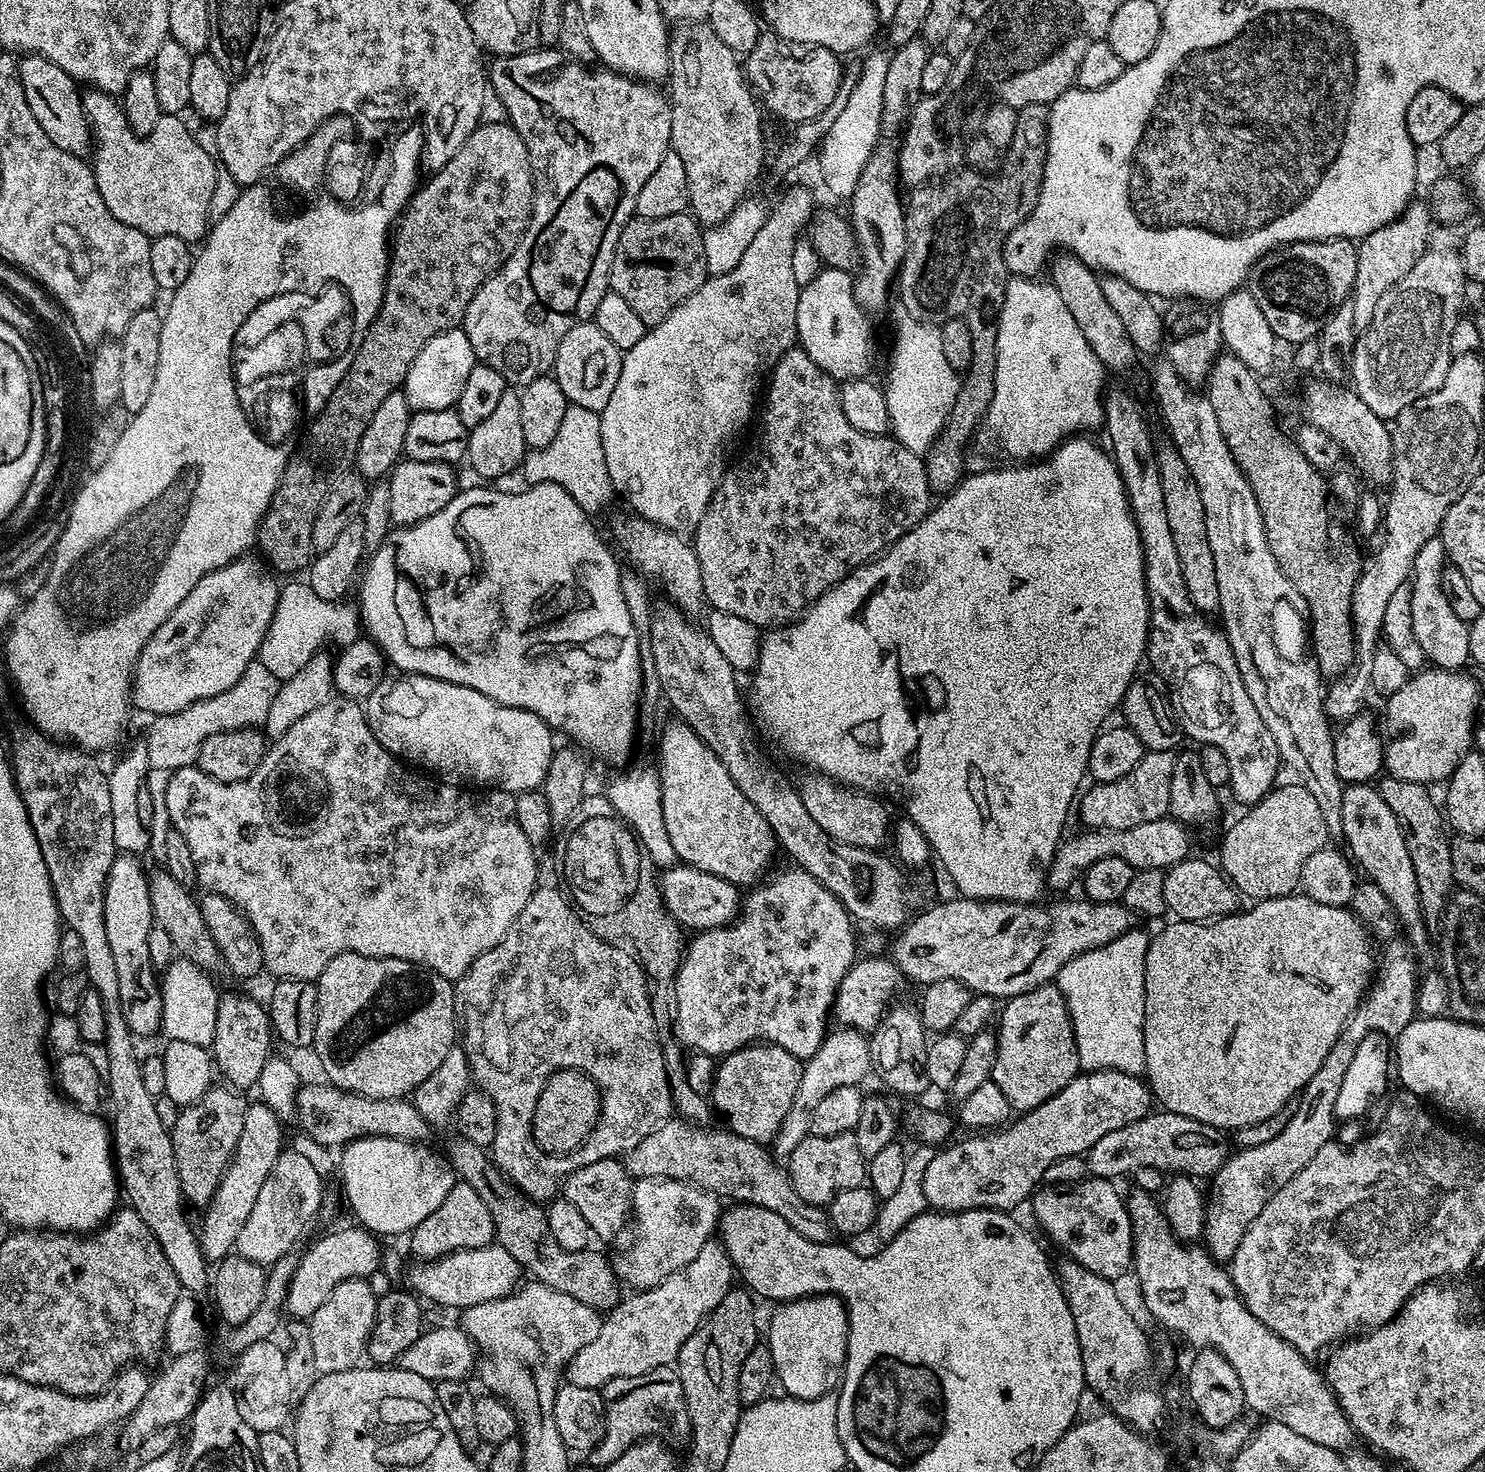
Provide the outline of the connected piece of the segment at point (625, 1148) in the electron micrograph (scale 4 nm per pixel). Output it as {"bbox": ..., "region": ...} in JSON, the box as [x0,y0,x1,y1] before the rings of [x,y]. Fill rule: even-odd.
{"bbox":[454,886,673,1201],"region":[[[555,886],[537,887],[536,891],[532,893],[530,902],[526,902],[526,906],[522,906],[522,914],[518,914],[518,918],[514,918],[514,922],[510,926],[510,930],[506,930],[506,938],[502,938],[502,942],[498,942],[498,946],[482,953],[472,963],[467,974],[455,981],[454,1006],[456,1007],[458,1032],[462,1037],[462,1047],[468,1059],[471,1079],[474,1081],[475,1087],[484,1092],[496,1107],[496,1130],[494,1142],[490,1145],[492,1163],[530,1200],[551,1201],[561,1191],[562,1181],[569,1173],[582,1166],[590,1166],[590,1162],[623,1157],[630,1150],[634,1150],[634,1146],[638,1146],[638,1142],[642,1142],[642,1138],[646,1138],[646,1134],[653,1132],[658,1124],[664,1123],[673,1115],[670,1083],[667,1081],[662,1050],[656,1040],[656,1023],[652,1017],[652,1007],[648,997],[648,979],[644,977],[640,961],[627,947],[617,946],[615,943],[598,938],[598,934],[591,932],[578,918],[576,909],[566,902],[566,898],[562,898],[559,888]],[[562,1068],[576,1068],[597,1084],[601,1096],[601,1110],[597,1124],[582,1144],[563,1156],[551,1156],[540,1151],[539,1146],[535,1144],[535,1138],[532,1137],[532,1123],[534,1122],[535,1104],[538,1102],[538,1096],[542,1093],[544,1084],[550,1076]]]}

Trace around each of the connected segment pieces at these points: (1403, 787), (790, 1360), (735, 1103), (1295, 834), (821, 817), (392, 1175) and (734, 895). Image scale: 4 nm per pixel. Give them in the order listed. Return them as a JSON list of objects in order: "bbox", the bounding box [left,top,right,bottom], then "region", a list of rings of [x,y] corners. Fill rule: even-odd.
[{"bbox":[1378,775,1454,930],"region":[[[1385,775],[1379,781],[1378,789],[1387,806],[1390,806],[1390,811],[1394,814],[1405,836],[1407,853],[1417,878],[1424,925],[1428,930],[1439,929],[1444,907],[1448,904],[1448,897],[1454,891],[1450,862],[1452,842],[1449,829],[1446,827],[1446,817],[1438,807],[1437,801],[1436,804],[1432,801],[1432,796],[1428,793],[1431,791],[1418,782],[1406,782],[1402,778]]]},{"bbox":[766,1296,848,1400],"region":[[[803,1296],[801,1300],[786,1300],[775,1305],[772,1317],[768,1320],[768,1340],[766,1346],[772,1355],[774,1362],[774,1376],[781,1384],[783,1395],[793,1396],[795,1400],[813,1400],[835,1393],[844,1375],[844,1363],[848,1357],[848,1310],[844,1307],[844,1301],[839,1296]]]},{"bbox":[710,1044,802,1142],"region":[[[750,1044],[723,1057],[716,1070],[716,1081],[712,1083],[710,1100],[718,1116],[725,1120],[721,1121],[728,1131],[737,1132],[742,1138],[771,1142],[782,1126],[782,1118],[786,1118],[786,1110],[790,1110],[790,1102],[794,1102],[794,1094],[798,1094],[801,1067],[802,1062],[790,1054],[790,1050],[782,1050],[782,1046],[773,1044]]]},{"bbox":[1219,782,1330,901],"region":[[[1299,782],[1281,783],[1267,792],[1228,828],[1220,844],[1219,867],[1241,897],[1249,901],[1291,896],[1297,891],[1302,866],[1314,850],[1325,847],[1330,837],[1318,802]]]},{"bbox":[798,774,890,850],"region":[[[808,774],[798,791],[802,798],[802,806],[806,806],[810,818],[830,834],[838,842],[846,842],[846,846],[858,846],[873,850],[883,849],[883,844],[890,840],[890,820],[888,824],[889,805],[883,799],[869,793],[835,783],[826,776]]]},{"bbox":[340,1136,458,1237],"region":[[[364,1136],[360,1140],[353,1140],[343,1149],[344,1157],[340,1160],[340,1176],[344,1179],[344,1196],[357,1216],[359,1223],[377,1237],[400,1236],[411,1233],[417,1228],[450,1194],[450,1190],[458,1182],[458,1177],[443,1155],[440,1156],[430,1149],[424,1148],[423,1143],[385,1136]]]},{"bbox":[659,864,742,931],"region":[[[677,864],[665,869],[659,877],[661,900],[668,913],[681,924],[681,927],[692,931],[721,928],[732,923],[739,915],[742,894],[737,885],[707,874],[696,867]]]}]

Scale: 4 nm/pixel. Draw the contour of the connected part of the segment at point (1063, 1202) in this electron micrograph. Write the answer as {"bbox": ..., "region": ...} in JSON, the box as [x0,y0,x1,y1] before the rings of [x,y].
{"bbox":[1030,1178,1133,1282],"region":[[[1085,1178],[1063,1190],[1056,1186],[1037,1187],[1030,1200],[1037,1222],[1060,1243],[1067,1259],[1113,1282],[1119,1281],[1119,1276],[1133,1267],[1132,1223],[1125,1197],[1120,1197],[1116,1187],[1110,1180]]]}

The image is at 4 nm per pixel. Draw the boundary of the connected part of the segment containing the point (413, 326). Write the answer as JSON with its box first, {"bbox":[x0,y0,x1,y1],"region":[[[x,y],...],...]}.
{"bbox":[256,122,532,573],"region":[[[482,122],[473,130],[470,138],[466,138],[466,142],[462,142],[462,146],[458,146],[454,158],[450,158],[450,162],[446,162],[446,166],[435,169],[433,176],[436,177],[425,188],[424,185],[417,187],[416,191],[412,194],[412,199],[409,200],[407,206],[404,207],[404,211],[398,217],[398,223],[394,228],[394,243],[391,245],[388,258],[388,276],[384,279],[384,297],[382,298],[380,309],[374,318],[374,322],[368,327],[368,333],[362,338],[362,346],[358,346],[358,350],[354,354],[354,362],[350,362],[350,366],[346,370],[342,382],[338,382],[334,394],[330,394],[330,398],[326,402],[324,409],[311,421],[312,429],[309,430],[308,437],[305,440],[303,437],[297,443],[296,450],[293,452],[291,458],[288,459],[288,464],[284,467],[282,478],[274,490],[270,506],[266,510],[264,517],[260,519],[260,529],[256,532],[256,544],[261,552],[259,555],[277,573],[303,573],[308,565],[312,563],[314,559],[312,550],[312,543],[314,542],[314,518],[318,518],[318,510],[322,506],[326,494],[330,494],[330,486],[334,486],[334,482],[338,477],[353,467],[356,461],[358,442],[362,438],[362,433],[365,432],[366,426],[370,426],[370,418],[374,418],[374,413],[378,410],[378,406],[382,401],[391,392],[397,391],[403,385],[406,374],[410,370],[414,358],[418,358],[422,346],[426,346],[426,342],[430,342],[430,338],[434,338],[443,332],[449,332],[451,328],[457,327],[463,321],[466,314],[466,306],[470,306],[474,294],[478,294],[480,287],[508,261],[510,254],[514,254],[518,242],[524,236],[528,220],[532,217],[532,167],[530,166],[530,154],[528,153],[526,142],[522,138],[522,134],[518,134],[518,130],[510,122],[503,124],[485,124]]]}

